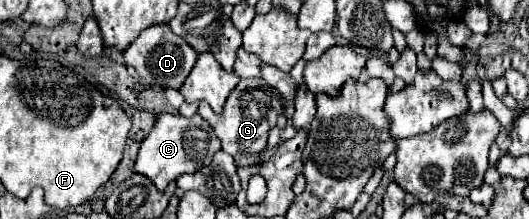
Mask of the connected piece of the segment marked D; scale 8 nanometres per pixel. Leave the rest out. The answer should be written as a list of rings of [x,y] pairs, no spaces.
[[[152,25],[142,37],[138,37],[138,41],[134,41],[134,45],[130,45],[130,49],[126,49],[124,61],[126,65],[132,65],[138,77],[146,79],[148,85],[180,89],[196,63],[196,51],[182,37],[172,33],[170,25]]]

